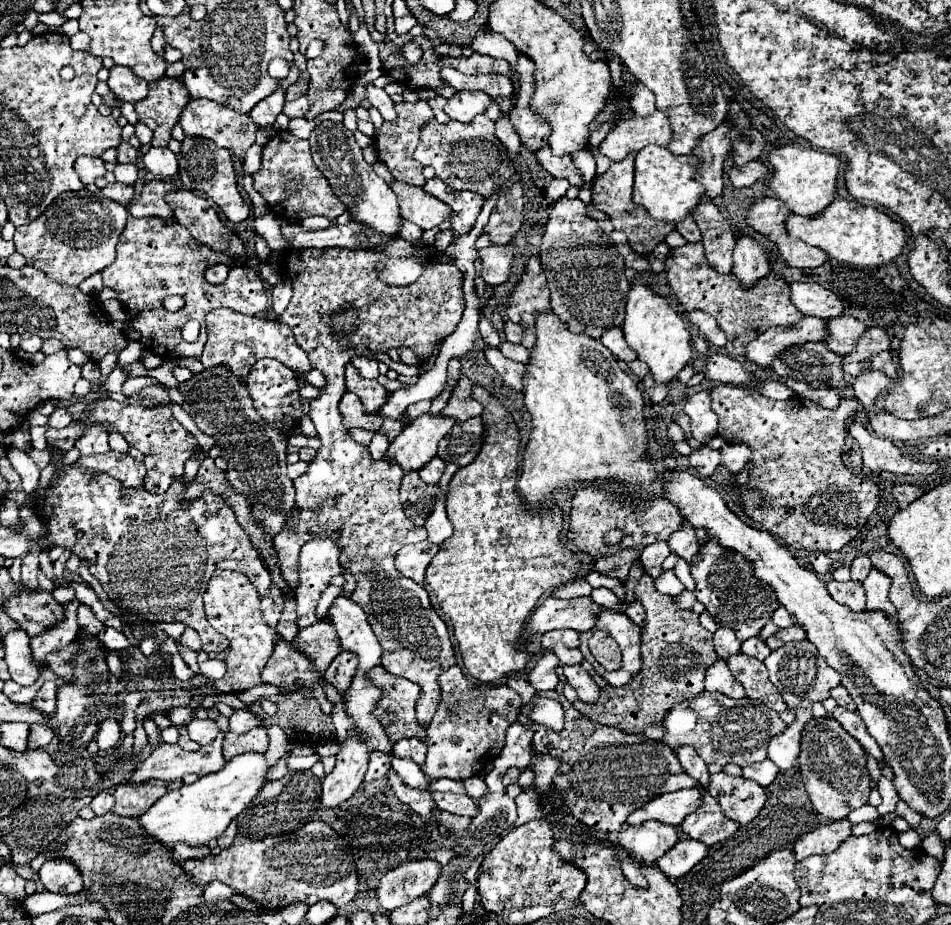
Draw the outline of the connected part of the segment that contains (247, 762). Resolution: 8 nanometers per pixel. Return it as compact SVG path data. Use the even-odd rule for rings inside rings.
M241 753L227 761L221 771L199 777L195 783L163 795L147 813L137 817L139 825L147 837L167 849L173 849L177 843L187 843L191 847L207 845L211 839L217 839L245 807L249 807L265 785L269 769L265 753Z

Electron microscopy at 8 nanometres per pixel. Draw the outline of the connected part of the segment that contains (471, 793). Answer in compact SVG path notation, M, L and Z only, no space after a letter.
M473 775L473 777L465 779L463 785L465 785L465 789L467 789L467 797L471 797L473 801L483 799L485 793L487 793L487 785L485 785L483 777L479 777L479 775Z

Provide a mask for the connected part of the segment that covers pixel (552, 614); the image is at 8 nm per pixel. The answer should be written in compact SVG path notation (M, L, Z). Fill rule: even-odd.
M549 597L531 615L531 621L525 629L525 639L529 639L533 633L547 633L553 629L575 629L579 633L589 631L601 611L605 611L605 607L597 605L591 597Z

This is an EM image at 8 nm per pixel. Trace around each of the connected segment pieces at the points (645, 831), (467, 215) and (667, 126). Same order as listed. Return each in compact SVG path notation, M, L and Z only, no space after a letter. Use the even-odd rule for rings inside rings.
M647 821L635 827L625 827L617 835L617 843L629 851L631 857L643 863L655 863L665 851L679 843L677 827L663 825L657 821Z
M437 177L429 179L423 189L431 195L435 195L437 199L441 199L443 203L447 203L453 209L453 219L451 219L451 227L453 227L453 243L463 237L465 233L471 231L471 227L475 225L481 207L485 203L483 195L471 193L471 191L451 191L449 187L445 187L445 183Z
M655 111L649 117L637 117L617 125L599 145L601 153L613 161L621 161L629 151L641 151L645 145L669 147L673 139L673 129L669 117L661 111Z

